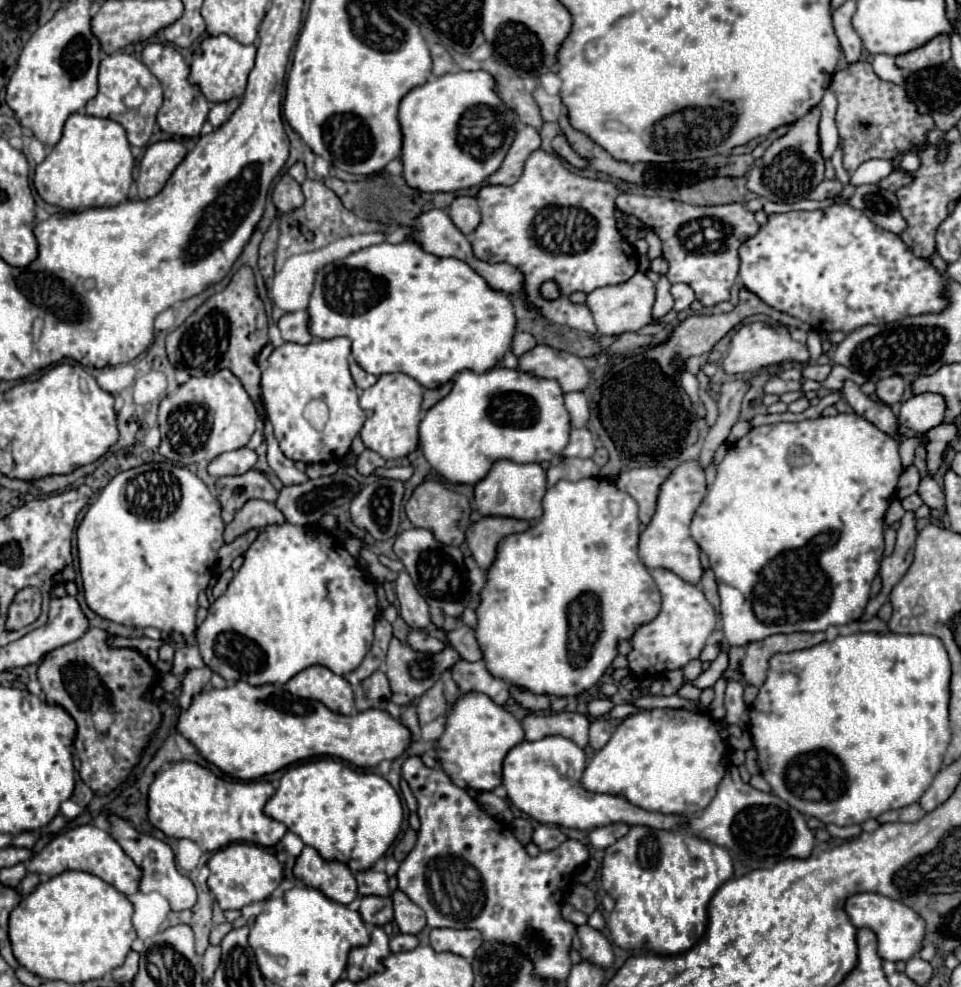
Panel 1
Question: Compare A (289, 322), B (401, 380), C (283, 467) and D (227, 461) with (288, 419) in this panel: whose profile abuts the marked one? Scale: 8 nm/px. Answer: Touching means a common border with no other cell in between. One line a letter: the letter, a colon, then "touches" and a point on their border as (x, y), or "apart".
A: touches (299, 343)
B: touches (361, 409)
C: touches (278, 443)
D: apart

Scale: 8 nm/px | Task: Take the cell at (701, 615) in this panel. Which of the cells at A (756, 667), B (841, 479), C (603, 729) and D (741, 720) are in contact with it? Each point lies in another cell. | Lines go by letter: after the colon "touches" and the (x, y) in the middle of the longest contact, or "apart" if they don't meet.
A: apart
B: touches (718, 620)
C: apart
D: apart

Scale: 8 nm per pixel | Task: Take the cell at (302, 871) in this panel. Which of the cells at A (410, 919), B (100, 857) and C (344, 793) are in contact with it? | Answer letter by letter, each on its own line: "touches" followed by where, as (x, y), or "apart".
A: apart
B: apart
C: touches (329, 858)

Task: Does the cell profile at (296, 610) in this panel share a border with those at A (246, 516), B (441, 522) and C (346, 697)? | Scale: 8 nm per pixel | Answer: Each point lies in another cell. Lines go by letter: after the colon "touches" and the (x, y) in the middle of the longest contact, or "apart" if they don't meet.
A: touches (272, 524)
B: apart
C: touches (314, 665)

